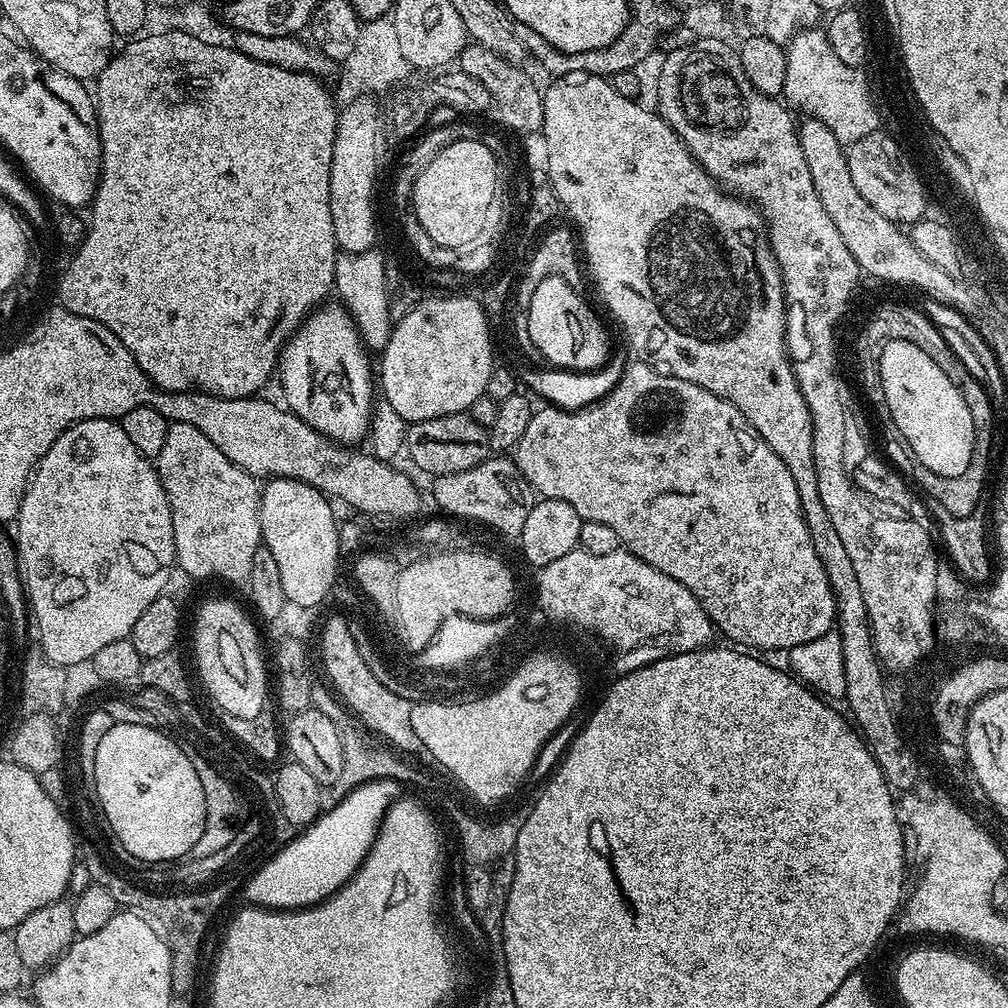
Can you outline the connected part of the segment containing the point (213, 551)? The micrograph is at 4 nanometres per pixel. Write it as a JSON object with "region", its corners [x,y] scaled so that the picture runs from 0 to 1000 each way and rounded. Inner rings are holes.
{"region":[[[171,419],[167,422],[165,438],[154,453],[153,463],[159,470],[159,477],[167,491],[173,522],[175,558],[178,566],[187,571],[215,571],[218,575],[241,576],[247,569],[252,548],[260,540],[258,530],[258,490],[255,473],[241,468],[235,460],[228,458],[200,427],[191,421]]]}

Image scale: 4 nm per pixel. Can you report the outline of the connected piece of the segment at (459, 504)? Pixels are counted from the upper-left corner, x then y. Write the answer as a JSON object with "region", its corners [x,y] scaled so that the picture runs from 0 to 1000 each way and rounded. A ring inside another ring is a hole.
{"region":[[[488,450],[483,456],[469,464],[457,464],[454,468],[441,468],[428,477],[429,492],[434,505],[446,504],[451,508],[475,512],[488,517],[488,526],[500,532],[515,533],[518,521],[522,519],[522,510],[526,503],[526,485],[524,477],[517,472],[511,459],[503,451]]]}

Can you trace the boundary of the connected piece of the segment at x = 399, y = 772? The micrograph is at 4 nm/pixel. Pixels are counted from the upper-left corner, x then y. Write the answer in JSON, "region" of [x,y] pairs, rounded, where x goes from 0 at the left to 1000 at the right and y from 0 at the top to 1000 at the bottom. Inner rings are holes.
{"region":[[[311,678],[309,701],[312,702],[314,698],[317,698],[317,701],[315,701],[313,705],[323,708],[327,712],[327,716],[331,716],[331,720],[339,732],[339,740],[343,744],[341,755],[339,756],[339,768],[335,768],[335,776],[327,779],[327,790],[329,786],[330,791],[328,790],[328,793],[330,795],[336,796],[340,794],[341,791],[346,790],[352,782],[358,782],[360,778],[368,778],[370,774],[392,772],[397,776],[404,775],[405,762],[396,754],[398,751],[394,749],[388,741],[382,740],[380,737],[374,736],[372,733],[362,729],[355,721],[354,715],[351,713],[349,707],[330,689],[324,678]],[[364,732],[370,735],[364,734]]]}

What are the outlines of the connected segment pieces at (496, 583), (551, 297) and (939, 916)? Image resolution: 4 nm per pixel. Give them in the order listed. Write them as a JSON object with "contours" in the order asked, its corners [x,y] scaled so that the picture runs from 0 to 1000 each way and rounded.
{"contours":[[[[487,547],[478,550],[435,550],[430,556],[421,556],[397,563],[397,588],[393,600],[397,602],[399,621],[396,634],[411,649],[417,649],[432,631],[432,627],[447,611],[489,613],[508,603],[512,579],[508,567]]],[[[544,274],[530,288],[524,305],[528,345],[540,352],[545,362],[569,369],[590,369],[604,358],[603,329],[591,310],[557,274]]],[[[911,782],[904,786],[899,786],[894,789],[894,792],[890,795],[890,810],[894,821],[896,823],[898,834],[912,836],[914,833],[917,835],[927,835],[927,851],[925,851],[925,857],[923,857],[923,867],[910,878],[911,881],[898,892],[895,904],[889,913],[889,920],[899,929],[903,927],[935,927],[937,929],[946,929],[948,931],[954,931],[968,937],[972,937],[974,940],[980,940],[984,935],[990,933],[992,929],[992,915],[990,911],[986,911],[986,907],[982,907],[982,881],[986,879],[986,875],[992,869],[997,869],[998,862],[998,849],[999,846],[991,838],[991,834],[983,827],[983,824],[976,818],[972,819],[966,811],[962,810],[942,789],[938,788],[938,784],[935,782]]]]}

